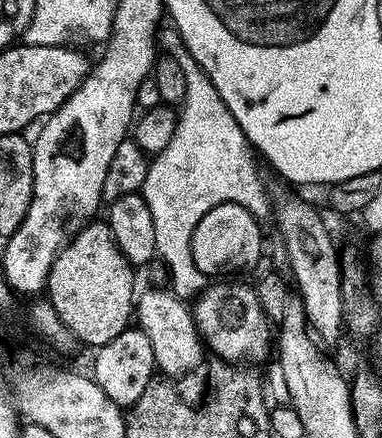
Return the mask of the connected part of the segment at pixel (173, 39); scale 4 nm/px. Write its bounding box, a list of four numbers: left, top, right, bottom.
[140,24,272,300]

